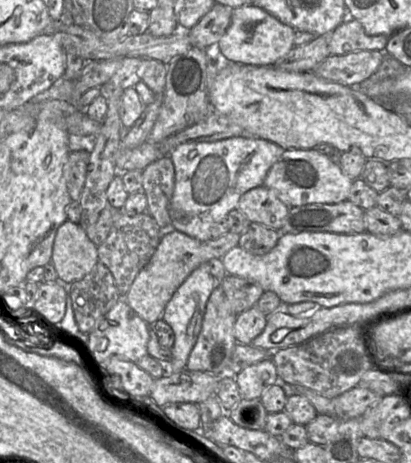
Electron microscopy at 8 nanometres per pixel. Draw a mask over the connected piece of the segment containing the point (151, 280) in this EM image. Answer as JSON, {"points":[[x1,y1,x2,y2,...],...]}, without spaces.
{"points":[[164,231,163,236,148,264,137,274,123,298,135,313,148,325,162,319,165,306,185,279,202,263,213,258,222,258,238,246,240,235,227,232,217,239,200,241,180,231]]}

